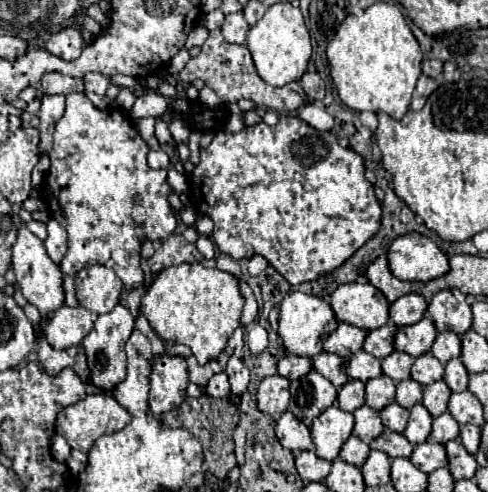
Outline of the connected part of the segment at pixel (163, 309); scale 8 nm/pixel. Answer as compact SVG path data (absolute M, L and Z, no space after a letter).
M182 263L162 269L142 297L142 311L154 331L168 343L184 343L192 349L198 363L208 363L220 351L236 327L240 327L240 313L244 297L238 279L220 269L208 269L200 263Z

